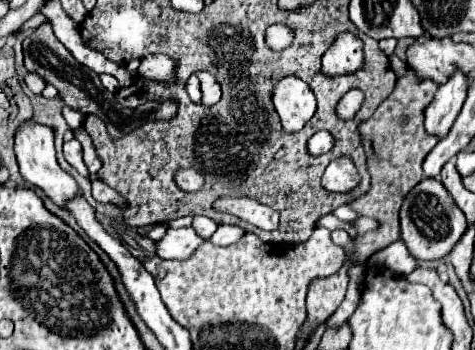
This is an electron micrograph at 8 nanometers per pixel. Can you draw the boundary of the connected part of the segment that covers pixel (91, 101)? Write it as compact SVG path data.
M35 31L29 37L25 37L23 53L25 53L27 71L33 71L33 73L45 77L47 83L57 87L59 97L71 109L77 109L77 111L87 113L87 115L97 115L107 125L107 131L113 139L119 139L119 137L127 135L129 131L133 131L137 125L141 125L145 121L171 119L177 113L177 103L173 103L173 101L169 101L169 103L143 103L141 109L135 109L135 111L121 107L117 103L115 95L109 93L103 87L99 75L95 71L89 71L89 67L83 67L81 63L77 63L75 57L63 47L63 43L57 41L53 31Z

